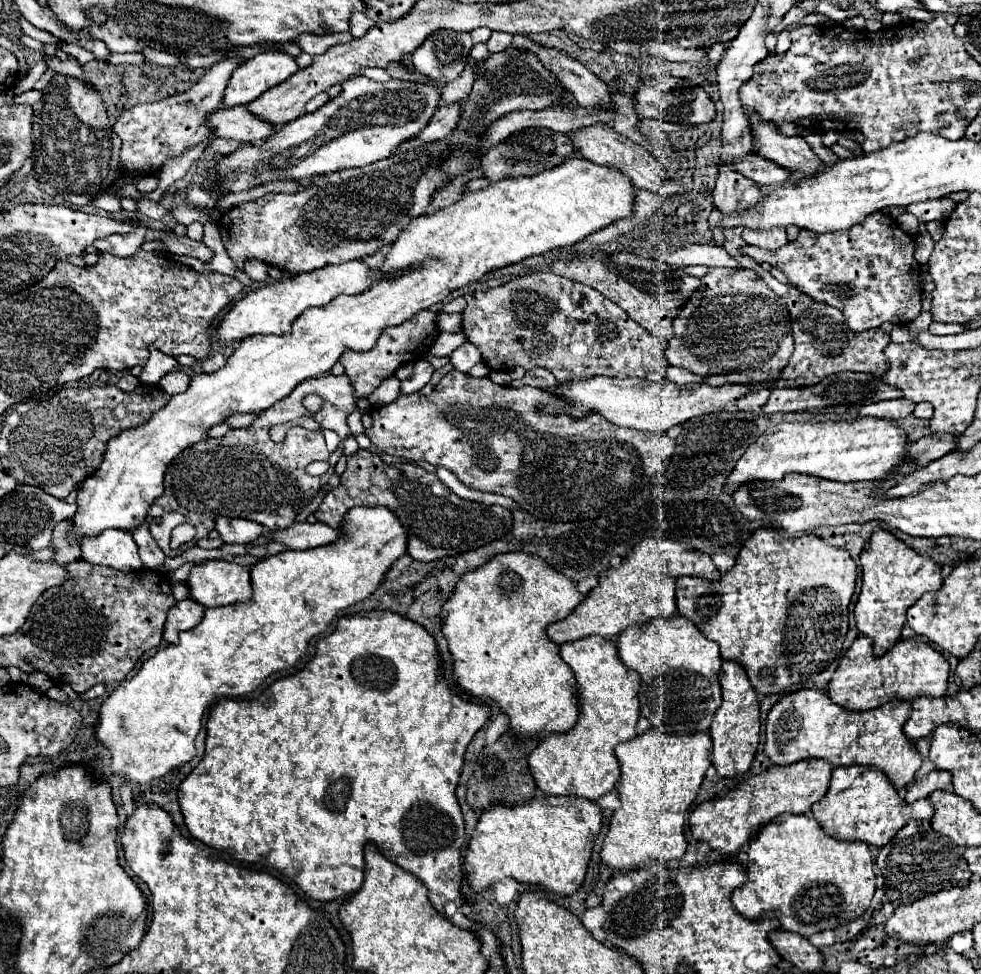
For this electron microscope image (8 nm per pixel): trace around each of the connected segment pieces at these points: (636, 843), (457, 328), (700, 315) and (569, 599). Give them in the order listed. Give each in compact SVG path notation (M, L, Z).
M649 730L641 736L635 736L629 742L623 742L615 748L615 756L621 762L621 780L617 786L621 806L613 812L609 822L609 832L601 848L601 860L613 870L631 872L649 860L681 860L687 850L685 840L685 814L693 800L697 798L699 786L705 778L707 768L711 766L713 744L709 732L695 736L667 736L659 730Z
M437 314L437 324L441 332L461 332L461 316L459 314Z
M709 268L709 272L701 278L701 286L691 292L691 296L687 298L687 302L683 304L683 308L679 310L679 314L675 316L673 320L673 338L669 340L669 348L667 348L667 360L671 366L677 366L677 368L685 368L693 374L699 374L699 376L711 376L711 374L727 374L727 372L745 372L751 376L753 382L761 382L761 378L765 380L779 380L779 372L787 366L787 360L791 358L793 354L793 334L791 334L791 318L789 318L789 312L787 312L787 306L785 302L773 292L769 290L759 278L755 272L751 270L741 270L741 268Z
M509 552L509 554L499 554L495 558L491 558L485 566L467 572L461 576L461 580L455 586L453 596L445 602L443 612L441 612L441 620L443 620L443 636L447 638L449 644L449 652L453 656L453 674L457 676L459 686L469 692L475 698L491 698L493 702L499 704L501 712L509 718L509 730L517 736L517 738L545 738L549 734L563 734L567 730L571 730L577 722L577 680L573 676L573 670L563 662L563 658L559 656L559 646L551 644L551 640L547 638L547 626L559 620L565 620L577 604L581 604L583 596L577 592L575 584L571 580L567 580L567 576L551 570L543 560L539 560L539 556L531 556L531 554L523 554L523 552Z

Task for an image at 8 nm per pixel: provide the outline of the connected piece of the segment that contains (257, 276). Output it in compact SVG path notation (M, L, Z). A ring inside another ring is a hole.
M249 260L245 266L243 266L243 272L253 280L253 282L267 282L269 274L267 274L267 266L259 260Z

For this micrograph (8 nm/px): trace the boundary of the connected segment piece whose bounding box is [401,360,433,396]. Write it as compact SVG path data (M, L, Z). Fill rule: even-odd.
M427 360L415 362L415 366L413 366L413 376L411 376L409 380L401 381L401 394L405 396L405 394L419 392L419 390L427 384L427 380L431 378L431 374L433 374L433 368L427 364Z

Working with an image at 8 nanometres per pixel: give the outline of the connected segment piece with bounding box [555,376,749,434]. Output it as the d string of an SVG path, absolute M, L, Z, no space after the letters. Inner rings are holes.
M595 376L591 380L573 380L571 386L559 384L555 390L557 396L561 396L563 400L573 404L569 414L575 418L583 416L583 412L597 410L607 420L613 420L613 424L617 424L617 426L649 430L649 432L657 432L657 434L663 434L671 426L691 420L695 416L719 412L729 402L733 402L735 398L741 398L747 392L749 392L749 388L739 386L739 384L723 384L717 388L709 386L709 384L677 386L677 384L669 382L667 378L651 382L645 378L623 378L621 380L621 378L605 378L605 376Z

